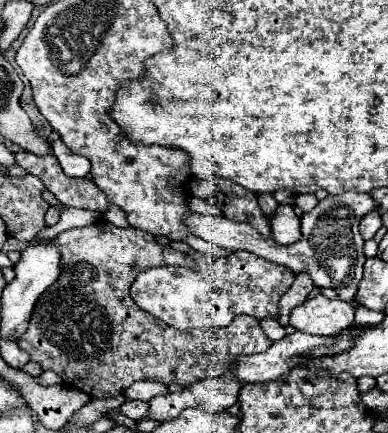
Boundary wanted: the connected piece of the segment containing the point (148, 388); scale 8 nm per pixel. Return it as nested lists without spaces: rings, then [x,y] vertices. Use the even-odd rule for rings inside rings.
[[[140,381],[140,383],[134,383],[128,391],[124,391],[128,399],[140,399],[140,401],[150,401],[152,397],[164,395],[164,393],[168,393],[168,387],[156,381]]]

